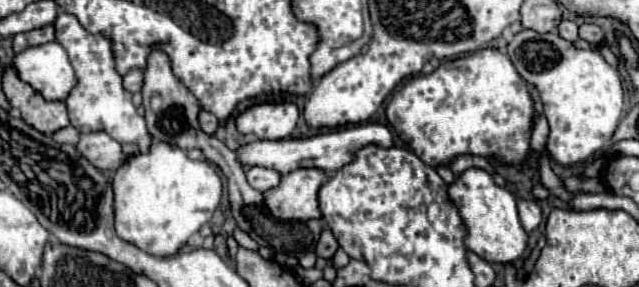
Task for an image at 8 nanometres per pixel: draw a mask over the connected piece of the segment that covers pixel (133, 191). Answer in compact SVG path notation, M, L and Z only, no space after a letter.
M158 142L148 154L130 156L116 170L112 190L116 234L152 256L172 256L212 218L220 204L222 180L206 160L190 160L178 146Z

